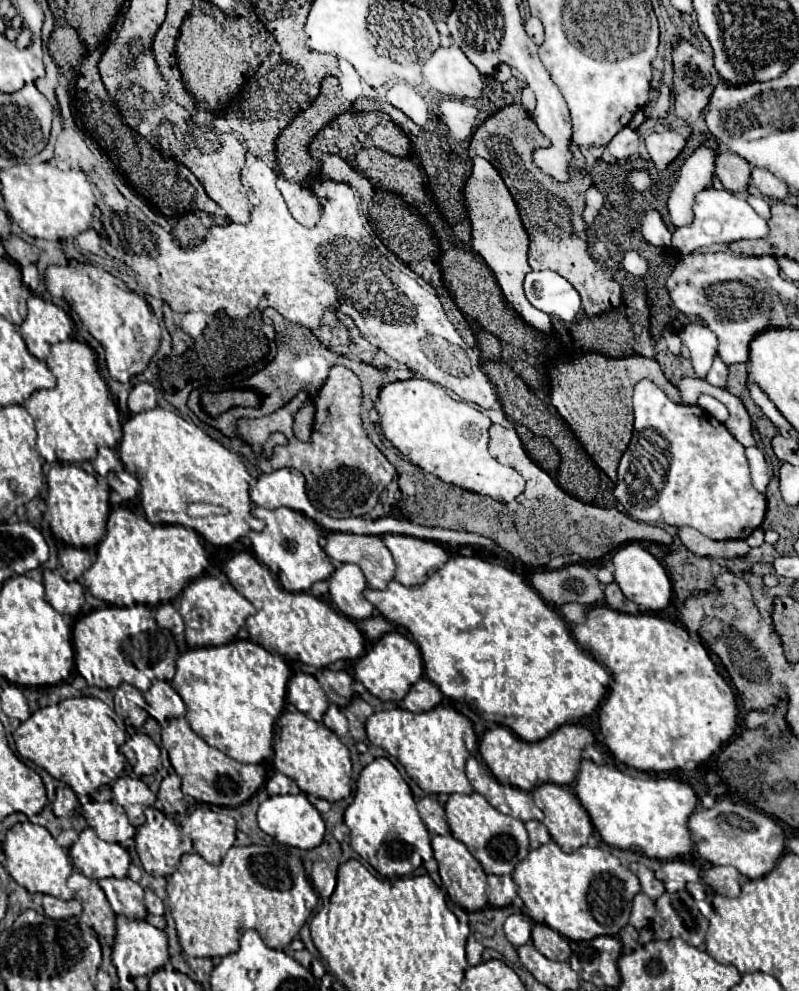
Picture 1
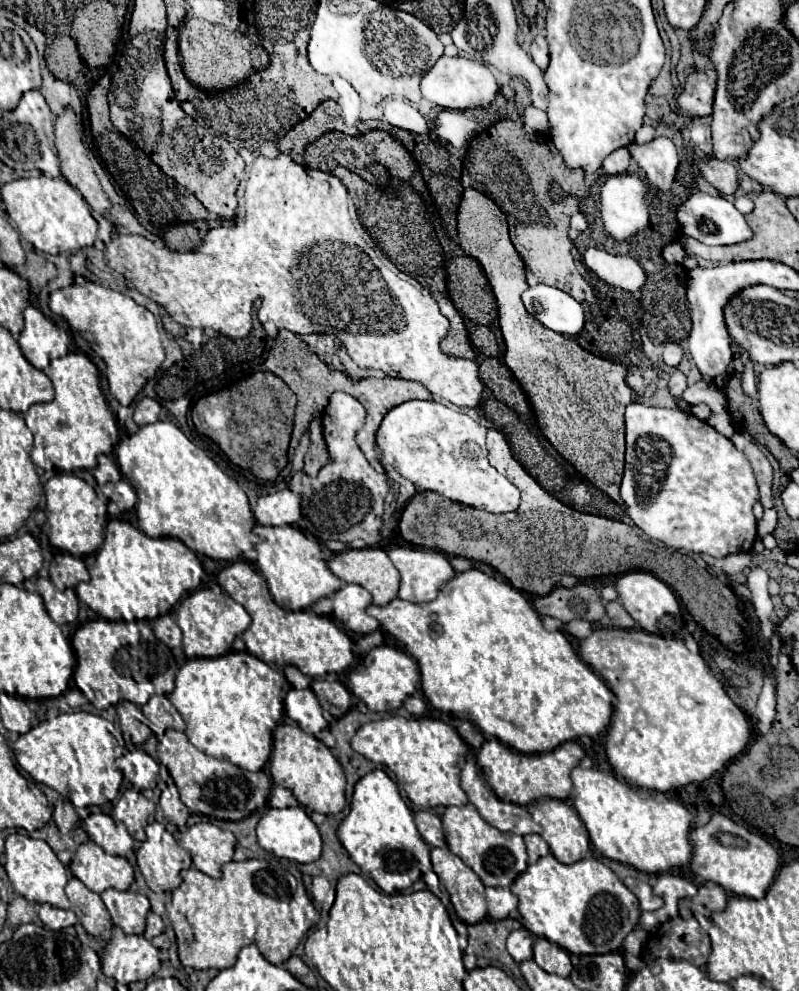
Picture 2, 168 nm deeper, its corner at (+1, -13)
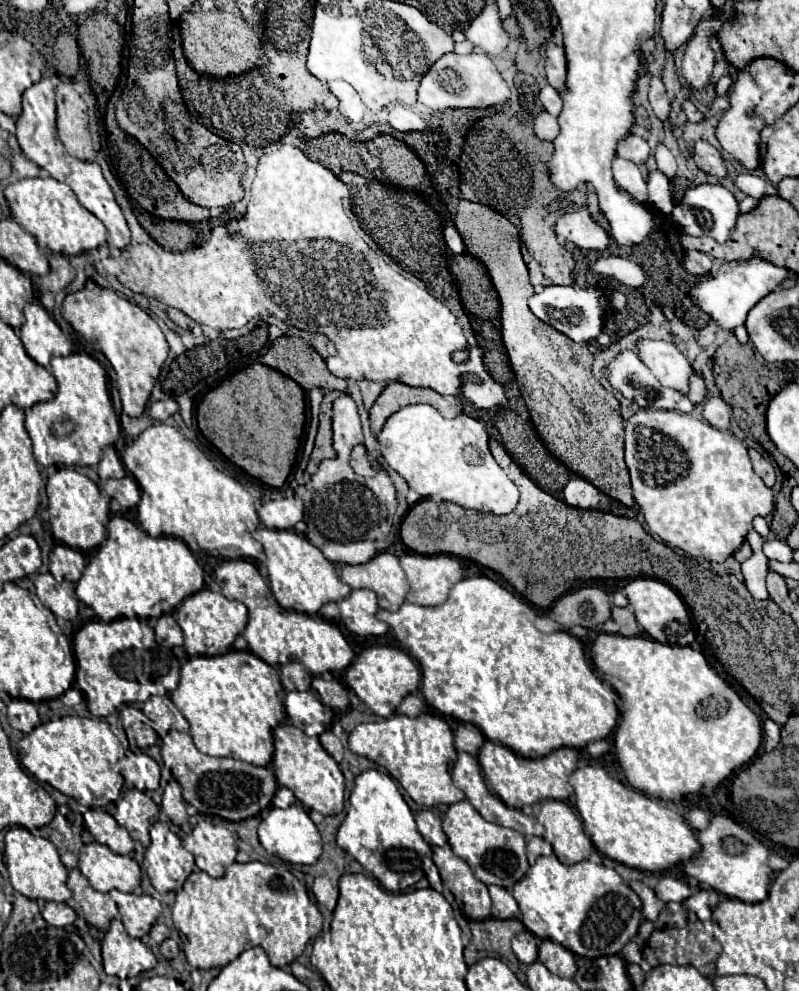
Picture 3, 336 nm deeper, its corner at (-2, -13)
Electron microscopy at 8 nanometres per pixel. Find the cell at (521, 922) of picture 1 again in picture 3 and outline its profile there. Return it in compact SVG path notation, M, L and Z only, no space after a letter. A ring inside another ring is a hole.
M524 931L512 939L512 949L522 963L534 963L538 951L538 939L530 931Z

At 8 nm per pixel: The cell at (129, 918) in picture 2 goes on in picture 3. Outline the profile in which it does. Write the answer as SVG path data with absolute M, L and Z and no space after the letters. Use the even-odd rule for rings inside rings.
M112 889L110 899L118 905L120 921L124 923L128 935L138 939L148 935L152 923L160 917L162 911L162 905L150 895L134 895Z

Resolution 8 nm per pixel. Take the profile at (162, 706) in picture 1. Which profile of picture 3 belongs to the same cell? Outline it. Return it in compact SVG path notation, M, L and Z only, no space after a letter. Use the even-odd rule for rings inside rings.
M152 696L142 707L142 712L150 719L149 724L160 737L170 729L182 732L189 731L189 723L172 703L169 696Z

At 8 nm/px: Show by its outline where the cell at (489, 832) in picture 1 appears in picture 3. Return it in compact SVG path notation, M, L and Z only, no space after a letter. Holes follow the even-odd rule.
M458 801L450 805L450 809L444 815L442 827L454 855L464 859L472 867L476 879L480 879L486 885L500 885L504 889L512 889L514 883L522 879L530 867L526 859L524 835L520 835L514 829L506 829L482 819L482 815L470 805L470 801Z

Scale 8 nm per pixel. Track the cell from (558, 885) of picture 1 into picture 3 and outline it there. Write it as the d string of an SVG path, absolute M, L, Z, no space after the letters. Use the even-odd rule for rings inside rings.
M556 855L538 857L538 861L514 885L512 893L528 931L540 939L552 939L588 959L620 953L638 933L642 921L638 895L614 869L592 861L564 865Z

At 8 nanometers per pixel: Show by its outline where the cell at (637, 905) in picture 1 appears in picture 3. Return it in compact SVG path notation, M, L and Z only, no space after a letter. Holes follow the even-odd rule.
M628 943L624 949L622 949L622 957L628 961L628 963L640 963L642 961L642 951L638 947L638 943Z

